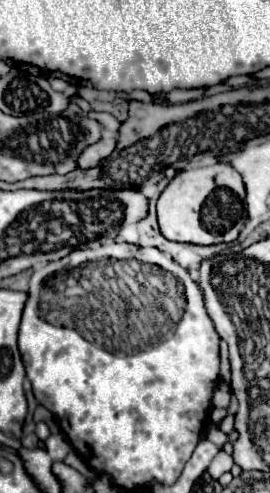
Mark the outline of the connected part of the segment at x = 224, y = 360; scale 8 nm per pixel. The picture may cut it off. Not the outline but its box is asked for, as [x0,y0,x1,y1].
[221,341,231,381]

